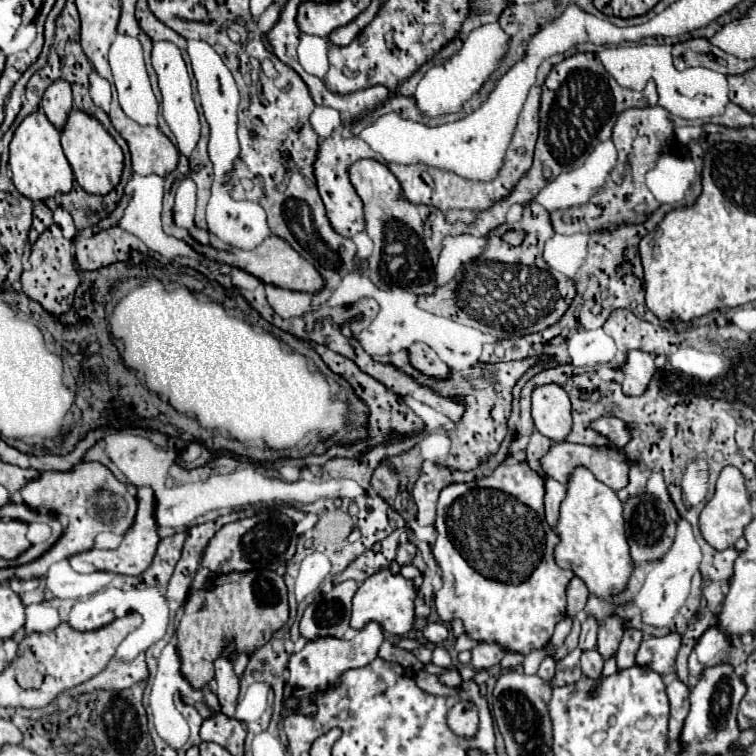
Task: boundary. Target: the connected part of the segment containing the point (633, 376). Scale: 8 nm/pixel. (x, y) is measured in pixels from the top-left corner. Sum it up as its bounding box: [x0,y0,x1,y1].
[621,350,655,396]

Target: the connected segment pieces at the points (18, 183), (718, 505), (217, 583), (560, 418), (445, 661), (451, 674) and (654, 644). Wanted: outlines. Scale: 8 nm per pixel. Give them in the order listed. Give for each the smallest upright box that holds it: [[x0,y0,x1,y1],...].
[[9,108,73,200],[699,466,751,550],[177,570,289,688],[531,386,571,442],[431,646,451,668],[439,666,461,688],[637,632,681,674]]

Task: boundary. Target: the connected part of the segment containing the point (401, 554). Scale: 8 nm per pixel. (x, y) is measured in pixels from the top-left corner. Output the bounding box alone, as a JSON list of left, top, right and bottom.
[397,542,417,566]

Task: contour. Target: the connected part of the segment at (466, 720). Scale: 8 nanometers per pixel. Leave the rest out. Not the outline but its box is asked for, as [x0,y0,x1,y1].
[447,700,479,738]

